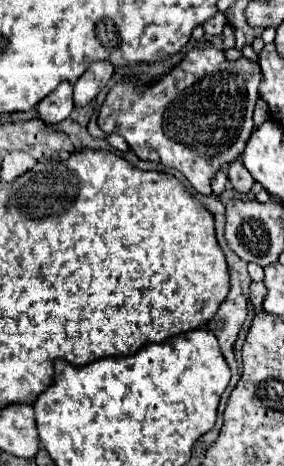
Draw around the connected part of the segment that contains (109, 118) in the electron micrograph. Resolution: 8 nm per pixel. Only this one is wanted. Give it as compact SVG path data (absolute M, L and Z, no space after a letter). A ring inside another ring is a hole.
M194 48L170 74L166 74L150 88L136 90L134 86L128 86L128 80L120 80L106 96L97 123L106 134L124 136L130 150L140 160L176 168L186 176L196 192L210 194L210 182L216 172L224 164L234 162L244 152L244 146L254 130L252 108L258 100L258 86L260 66L256 62L250 62L248 58L230 62L218 48Z

